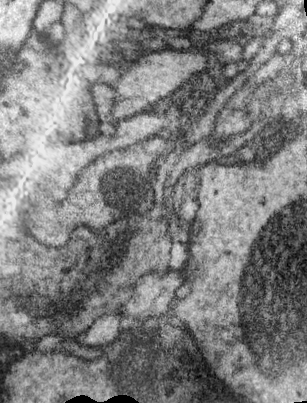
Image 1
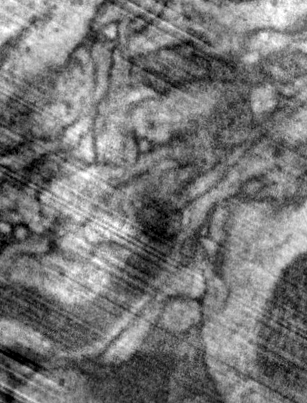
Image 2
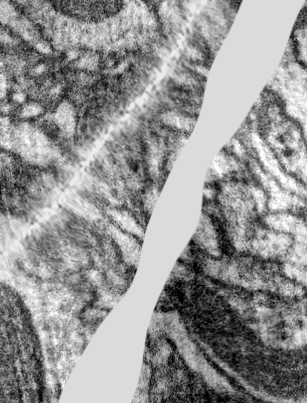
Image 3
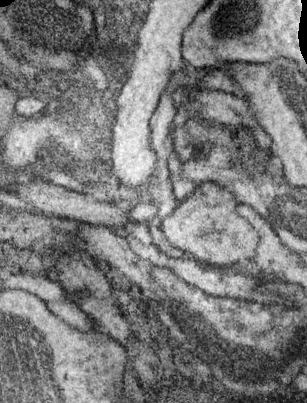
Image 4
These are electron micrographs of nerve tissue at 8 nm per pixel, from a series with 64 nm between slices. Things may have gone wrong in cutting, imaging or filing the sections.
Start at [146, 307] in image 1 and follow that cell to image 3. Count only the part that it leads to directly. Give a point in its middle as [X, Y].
[162, 353]

